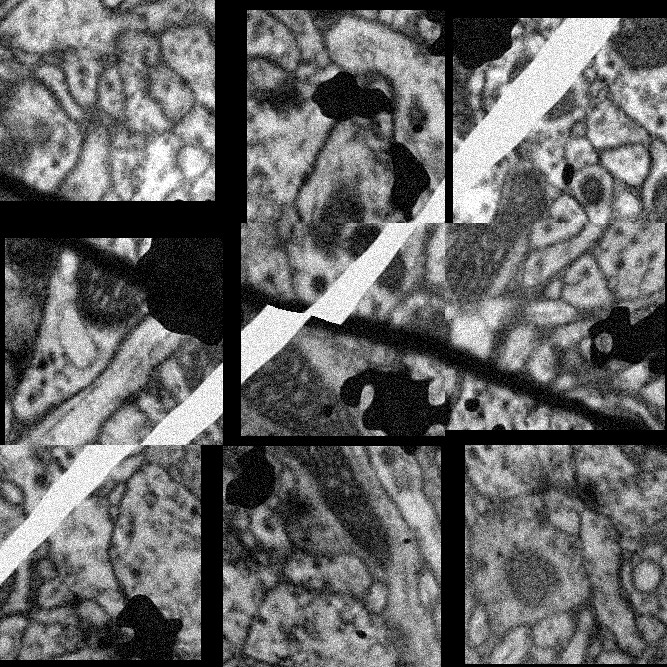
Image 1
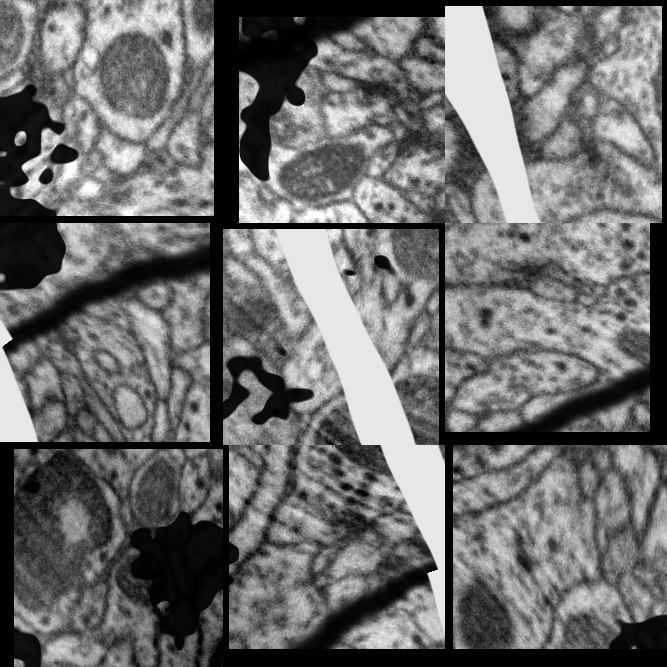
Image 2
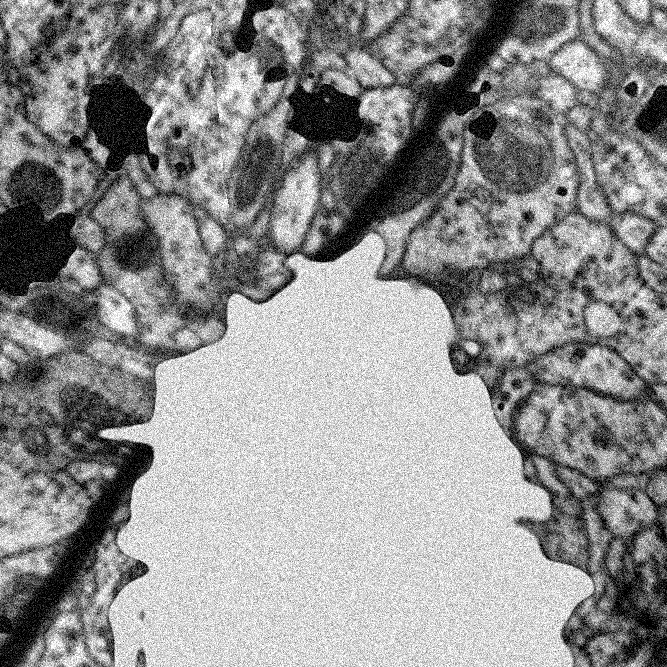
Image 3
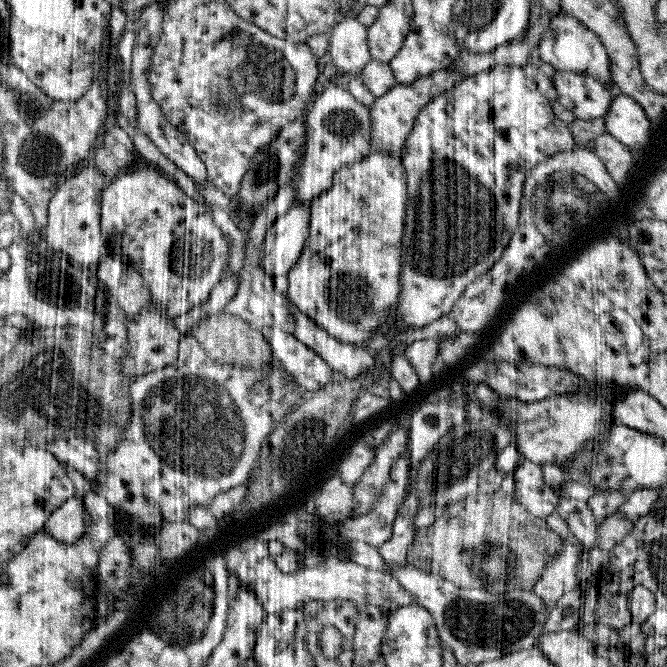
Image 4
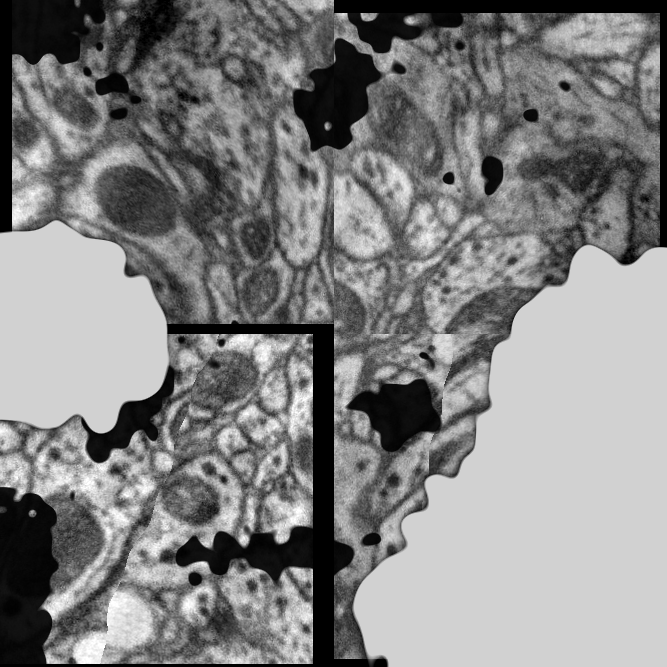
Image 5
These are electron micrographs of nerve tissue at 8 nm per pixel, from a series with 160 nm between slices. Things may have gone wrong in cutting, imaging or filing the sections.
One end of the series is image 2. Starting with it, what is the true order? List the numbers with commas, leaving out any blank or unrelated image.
2, 4, 3, 5, 1

